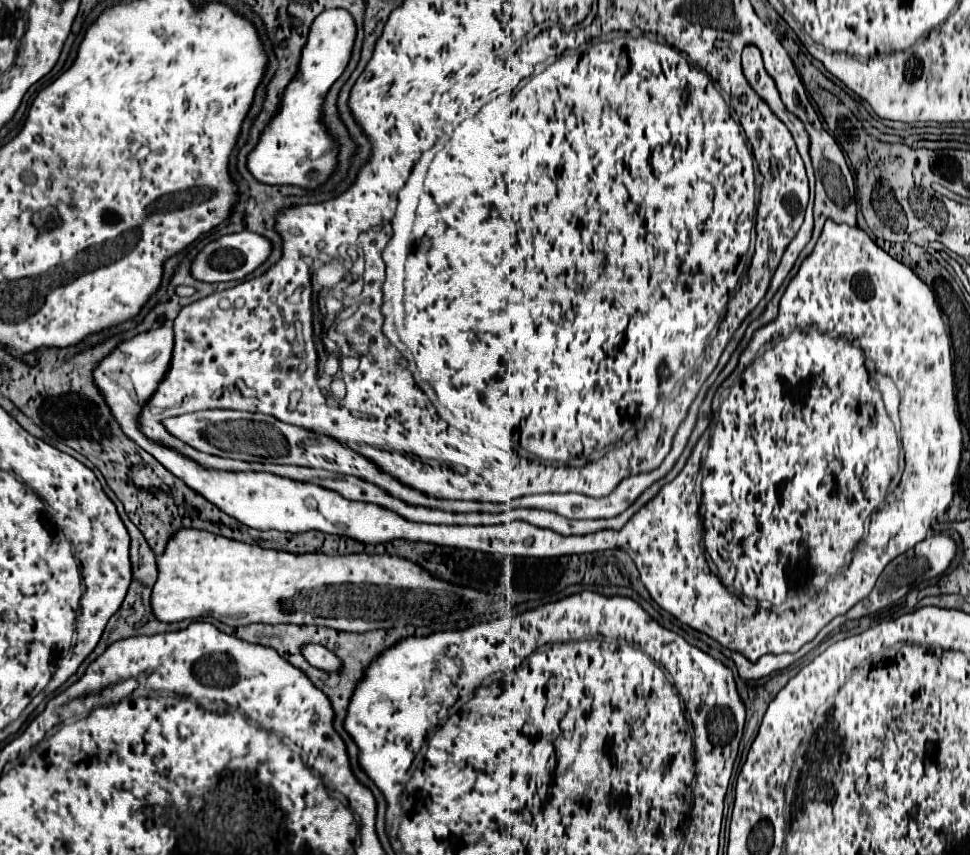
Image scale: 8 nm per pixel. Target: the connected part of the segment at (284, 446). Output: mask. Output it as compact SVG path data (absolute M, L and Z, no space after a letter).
M213 409L213 411L197 411L197 413L187 413L181 417L171 417L165 419L163 427L181 439L183 443L191 445L197 451L217 455L217 457L229 457L229 459L239 459L239 461L259 461L259 463L277 463L277 465L299 465L299 467L313 467L313 469L325 469L333 471L339 475L353 475L359 479L365 479L389 495L405 501L407 505L413 507L429 507L429 509L441 509L447 513L483 513L483 511L493 511L489 503L475 503L475 501L443 501L443 499L431 499L425 497L423 493L409 489L395 481L393 477L385 475L383 471L375 469L373 463L367 459L359 457L351 449L345 449L345 445L315 435L311 431L287 425L277 421L271 415L263 413L245 413L245 411L225 411L225 409Z

